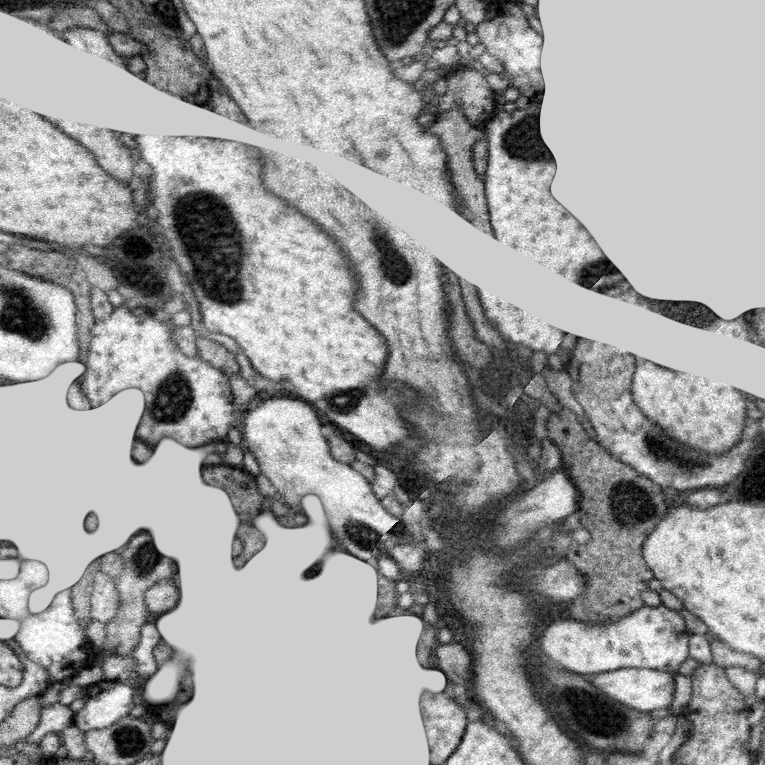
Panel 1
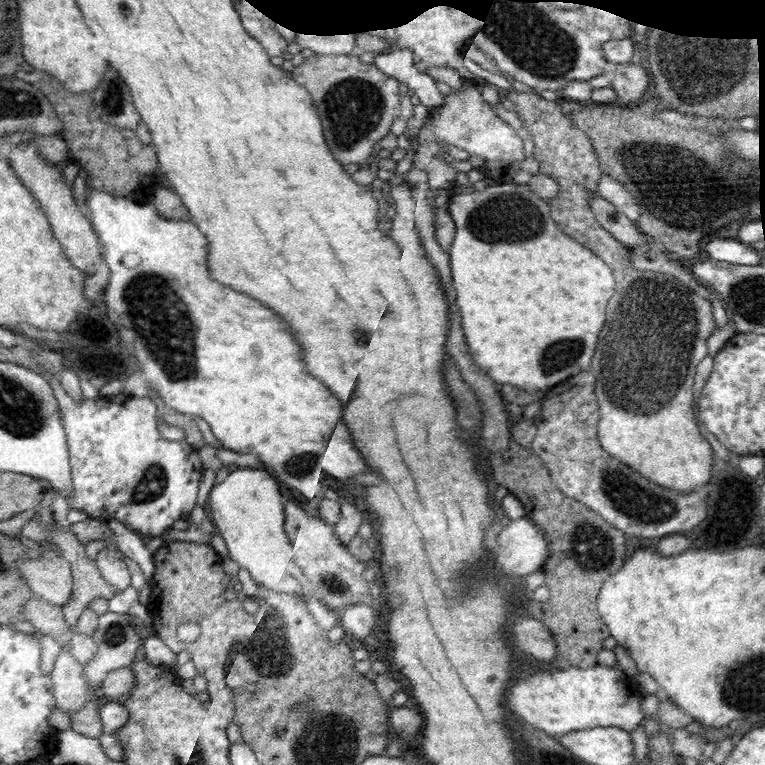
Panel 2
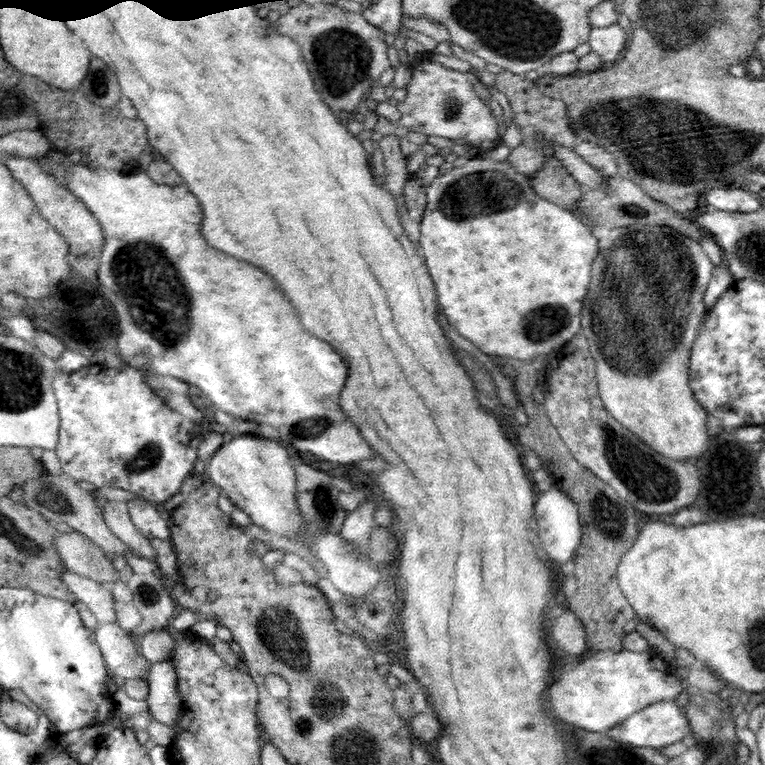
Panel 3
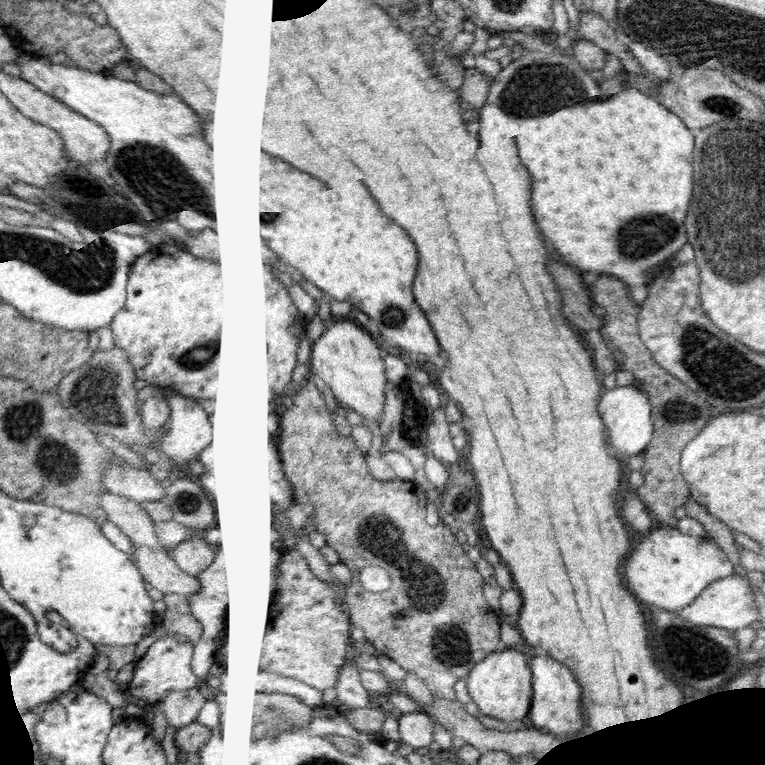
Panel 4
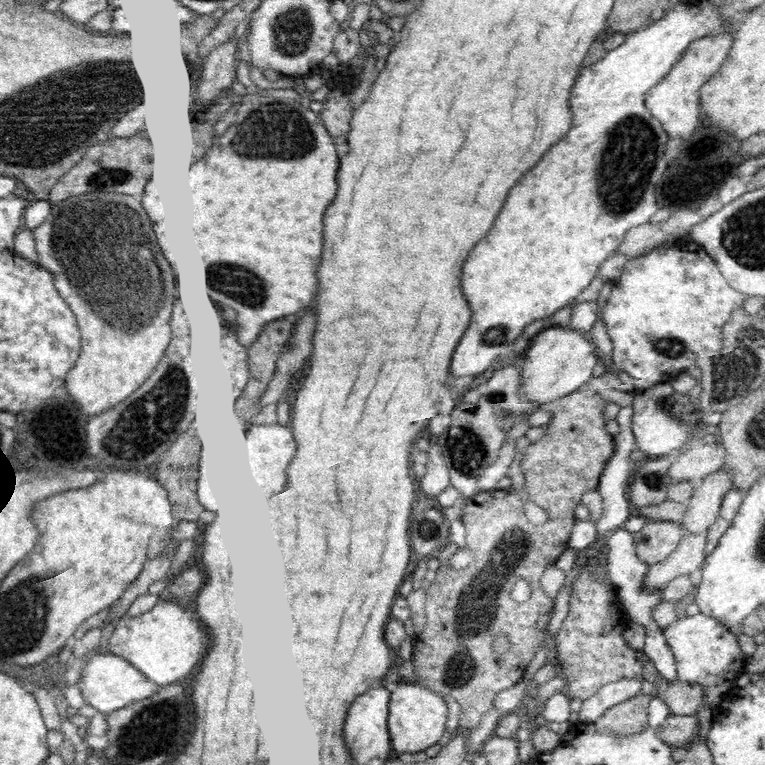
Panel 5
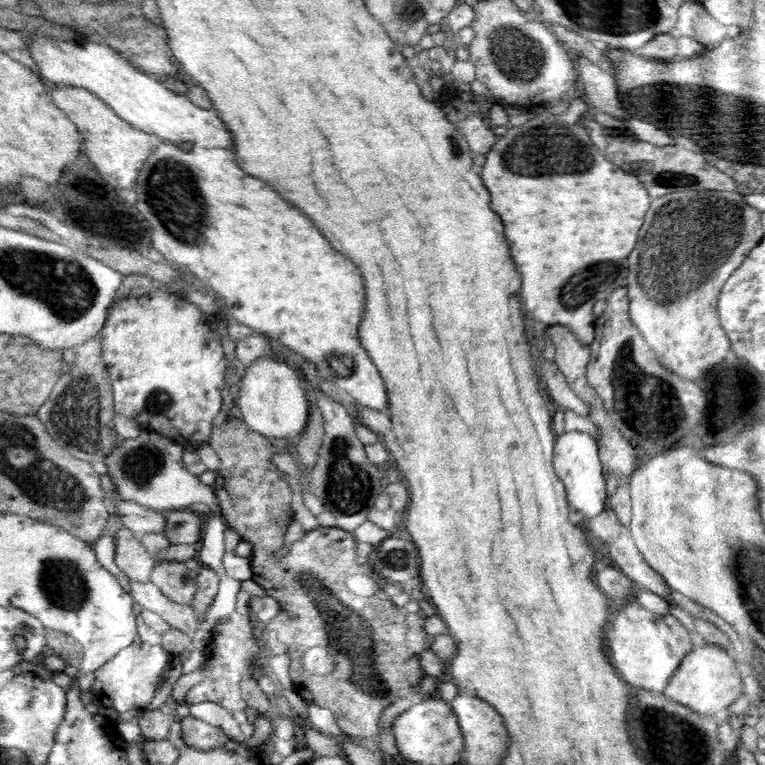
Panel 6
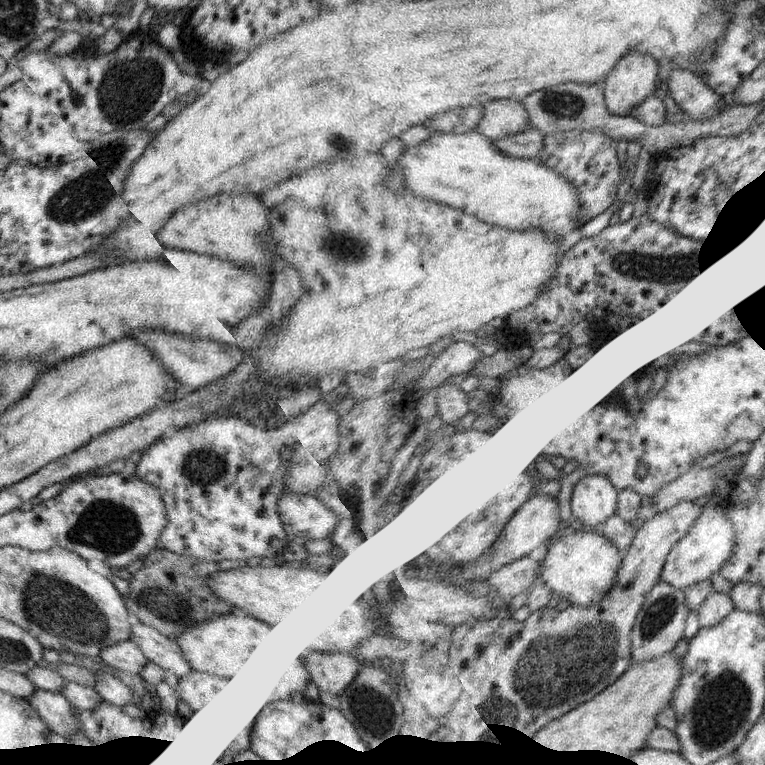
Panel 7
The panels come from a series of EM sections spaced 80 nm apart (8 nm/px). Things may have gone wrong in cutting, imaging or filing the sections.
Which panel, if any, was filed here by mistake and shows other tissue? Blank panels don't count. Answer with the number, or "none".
7

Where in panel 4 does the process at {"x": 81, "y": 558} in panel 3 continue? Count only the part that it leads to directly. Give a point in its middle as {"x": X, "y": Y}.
{"x": 139, "y": 485}

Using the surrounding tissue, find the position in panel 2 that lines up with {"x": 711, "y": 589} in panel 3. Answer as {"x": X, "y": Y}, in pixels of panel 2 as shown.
{"x": 689, "y": 619}

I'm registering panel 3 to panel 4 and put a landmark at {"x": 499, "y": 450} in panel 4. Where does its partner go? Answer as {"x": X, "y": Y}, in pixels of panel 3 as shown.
{"x": 431, "y": 557}

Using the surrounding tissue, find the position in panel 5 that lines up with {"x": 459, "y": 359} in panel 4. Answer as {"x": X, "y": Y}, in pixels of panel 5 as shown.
{"x": 425, "y": 388}

